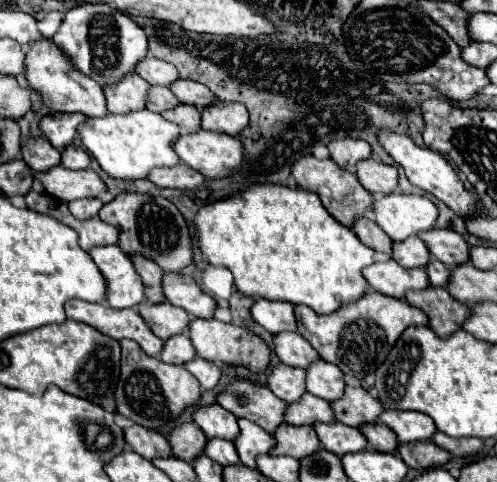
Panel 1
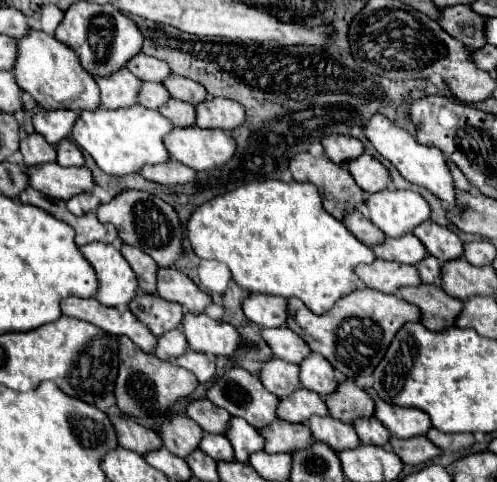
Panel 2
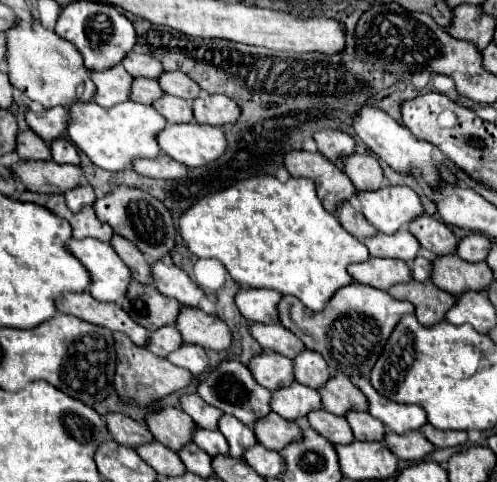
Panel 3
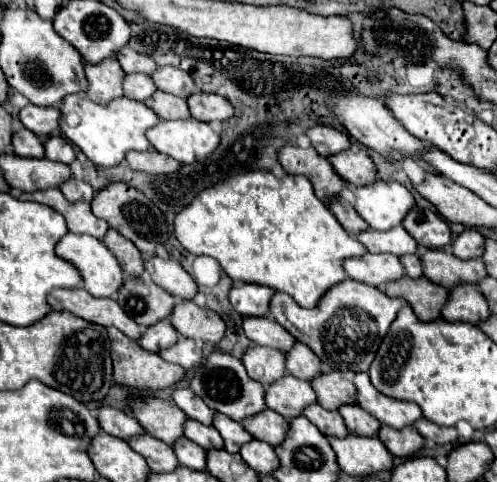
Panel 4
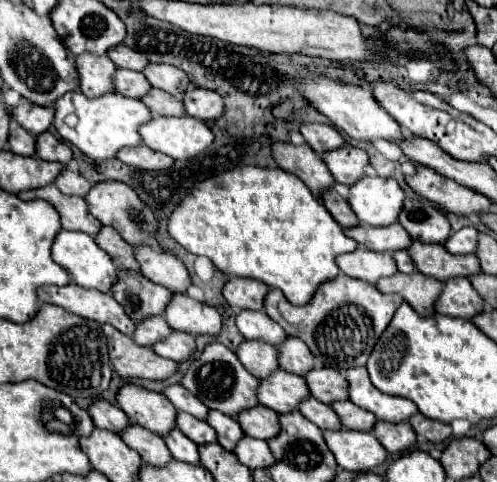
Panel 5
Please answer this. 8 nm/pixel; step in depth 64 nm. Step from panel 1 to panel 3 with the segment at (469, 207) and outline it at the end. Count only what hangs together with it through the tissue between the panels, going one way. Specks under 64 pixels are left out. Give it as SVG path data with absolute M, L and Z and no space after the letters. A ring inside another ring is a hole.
M364 104L356 116L352 118L352 128L356 132L356 136L376 154L380 156L390 168L394 168L396 172L412 172L414 166L418 166L424 174L424 180L428 182L428 186L438 186L440 184L440 176L438 176L438 166L432 160L432 150L434 146L422 140L416 140L412 136L412 132L408 132L408 128L404 128L402 124L398 124L392 116L388 116L384 110L376 108L376 106L368 106Z

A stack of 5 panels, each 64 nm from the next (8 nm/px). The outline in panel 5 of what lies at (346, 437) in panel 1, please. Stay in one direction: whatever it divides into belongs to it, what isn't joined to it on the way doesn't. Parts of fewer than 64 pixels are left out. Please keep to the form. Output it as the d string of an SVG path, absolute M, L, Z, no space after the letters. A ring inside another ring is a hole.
M308 398L308 400L302 400L300 404L298 404L298 410L310 420L310 422L314 422L318 428L322 428L322 430L340 430L342 428L342 424L340 424L340 420L338 420L338 416L336 416L336 412L328 406L328 404L324 404L324 402L320 402L320 400L316 400L316 398Z

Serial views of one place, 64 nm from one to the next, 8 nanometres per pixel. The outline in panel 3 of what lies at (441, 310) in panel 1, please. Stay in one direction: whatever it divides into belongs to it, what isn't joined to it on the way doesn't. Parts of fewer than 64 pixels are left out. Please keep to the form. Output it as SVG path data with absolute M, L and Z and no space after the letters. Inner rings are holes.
M410 280L408 284L396 284L396 286L392 286L392 290L388 290L388 294L392 298L412 302L416 308L414 314L420 320L420 324L424 324L424 326L432 326L432 324L446 320L448 308L452 308L456 304L456 298L452 294L436 288L432 284L432 280L426 280L426 282Z

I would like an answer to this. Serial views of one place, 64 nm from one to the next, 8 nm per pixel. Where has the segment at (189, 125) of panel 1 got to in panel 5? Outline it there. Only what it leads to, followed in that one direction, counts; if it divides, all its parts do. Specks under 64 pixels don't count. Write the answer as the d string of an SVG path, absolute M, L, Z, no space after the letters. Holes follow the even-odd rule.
M150 88L148 96L142 96L140 100L150 108L150 114L154 118L156 116L184 116L182 100L178 100L176 96L164 92L164 90Z

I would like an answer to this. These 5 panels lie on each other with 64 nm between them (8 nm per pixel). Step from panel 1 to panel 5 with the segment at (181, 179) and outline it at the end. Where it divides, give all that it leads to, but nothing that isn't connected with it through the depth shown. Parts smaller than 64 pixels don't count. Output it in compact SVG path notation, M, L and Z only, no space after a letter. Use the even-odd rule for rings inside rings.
M136 146L136 148L122 148L122 152L116 156L124 164L134 166L138 170L164 170L174 164L174 160L162 152L154 152L148 146Z

